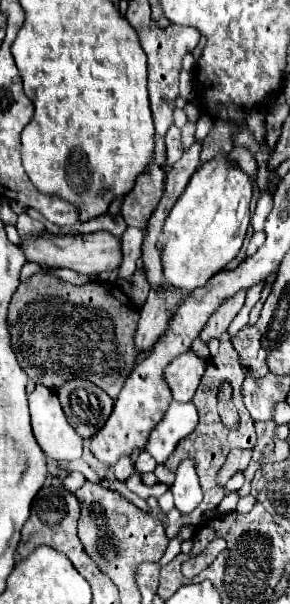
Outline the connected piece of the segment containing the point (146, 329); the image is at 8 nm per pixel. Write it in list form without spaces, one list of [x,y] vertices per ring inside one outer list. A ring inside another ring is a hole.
[[[164,288],[162,292],[150,290],[148,300],[140,310],[138,328],[134,334],[136,352],[148,350],[166,332],[170,312],[178,306],[178,302],[182,302],[182,298],[178,298],[178,294],[170,288]]]

